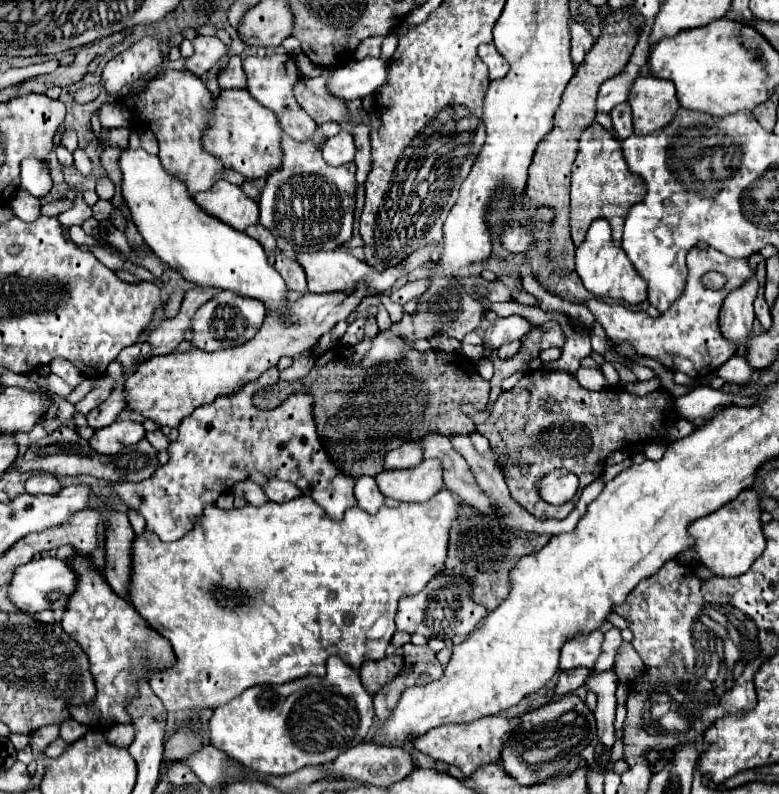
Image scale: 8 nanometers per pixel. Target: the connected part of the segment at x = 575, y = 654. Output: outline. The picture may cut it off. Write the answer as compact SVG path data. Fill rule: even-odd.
M594 630L588 636L576 636L568 640L562 650L560 650L560 670L570 670L578 666L594 668L598 656L600 656L600 646L602 646L604 634Z

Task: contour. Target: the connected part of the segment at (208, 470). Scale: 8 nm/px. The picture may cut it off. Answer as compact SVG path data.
M272 366L258 380L248 382L238 392L234 392L230 396L220 396L214 404L198 408L188 418L184 418L182 424L178 426L180 438L168 446L168 452L170 452L168 464L160 466L158 472L150 480L144 480L142 484L122 482L122 484L112 486L116 490L116 494L126 502L128 508L140 512L146 518L146 528L156 532L162 542L174 542L174 540L182 538L194 526L194 518L202 514L204 506L214 504L220 494L226 494L236 482L246 480L250 476L250 472L256 470L256 464L258 464L258 472L262 472L266 478L280 478L280 480L286 480L286 482L292 482L294 486L298 486L300 492L310 496L316 504L320 504L332 520L342 520L344 512L354 506L354 482L356 480L352 476L340 472L330 462L326 450L322 448L322 442L316 432L316 424L314 424L314 414L312 414L312 406L314 406L312 394L296 392L296 394L288 396L274 410L258 410L252 404L254 392L258 388L274 384L276 380L278 380L278 368Z

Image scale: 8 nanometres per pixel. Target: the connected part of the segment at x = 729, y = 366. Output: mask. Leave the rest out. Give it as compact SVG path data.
M732 356L726 364L722 364L716 374L720 378L724 378L726 382L736 382L736 384L746 384L752 376L754 368L750 368L750 364L746 362L746 356Z

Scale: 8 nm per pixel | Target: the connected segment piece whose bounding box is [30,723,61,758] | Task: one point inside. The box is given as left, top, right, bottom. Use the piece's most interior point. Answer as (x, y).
(42, 737)

